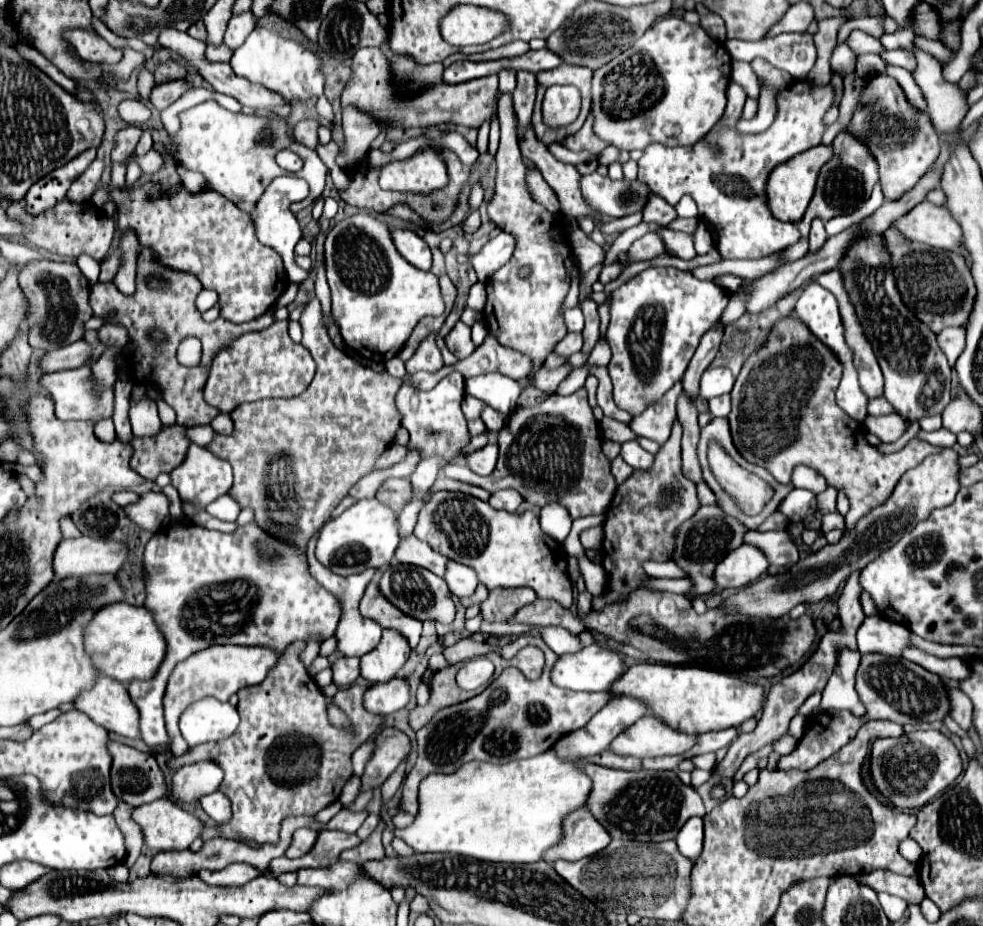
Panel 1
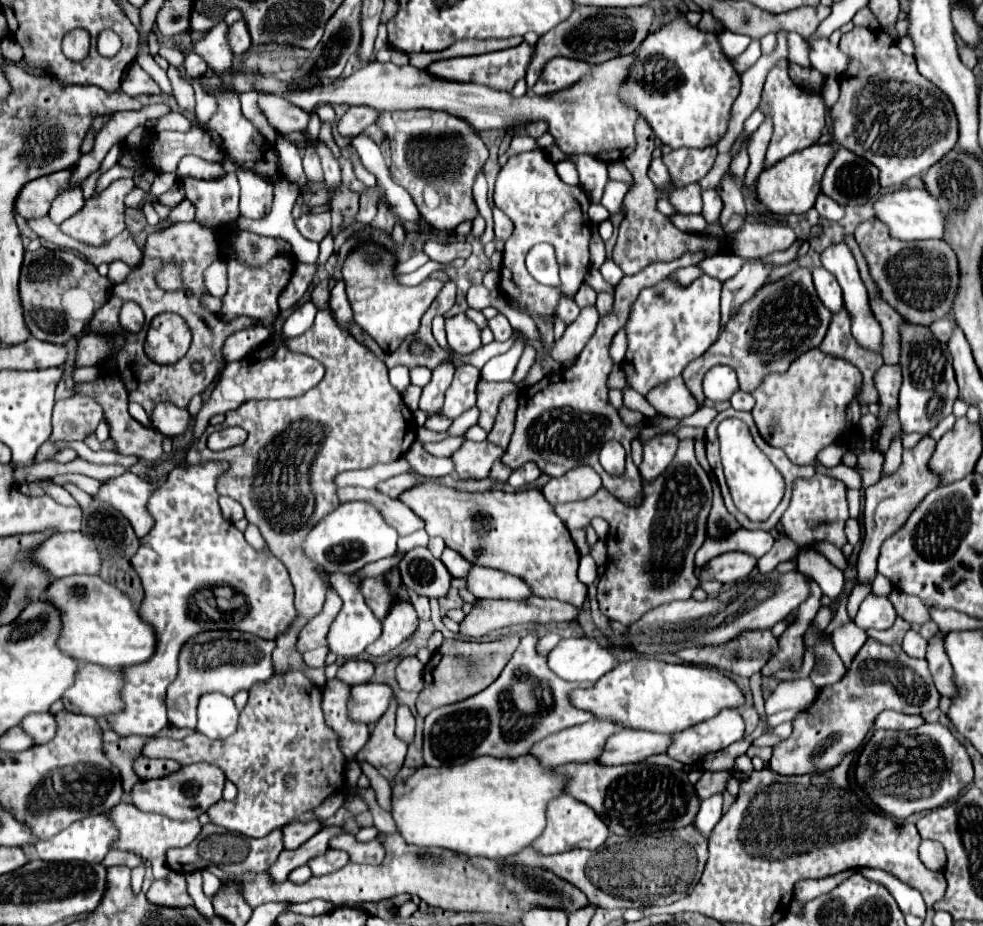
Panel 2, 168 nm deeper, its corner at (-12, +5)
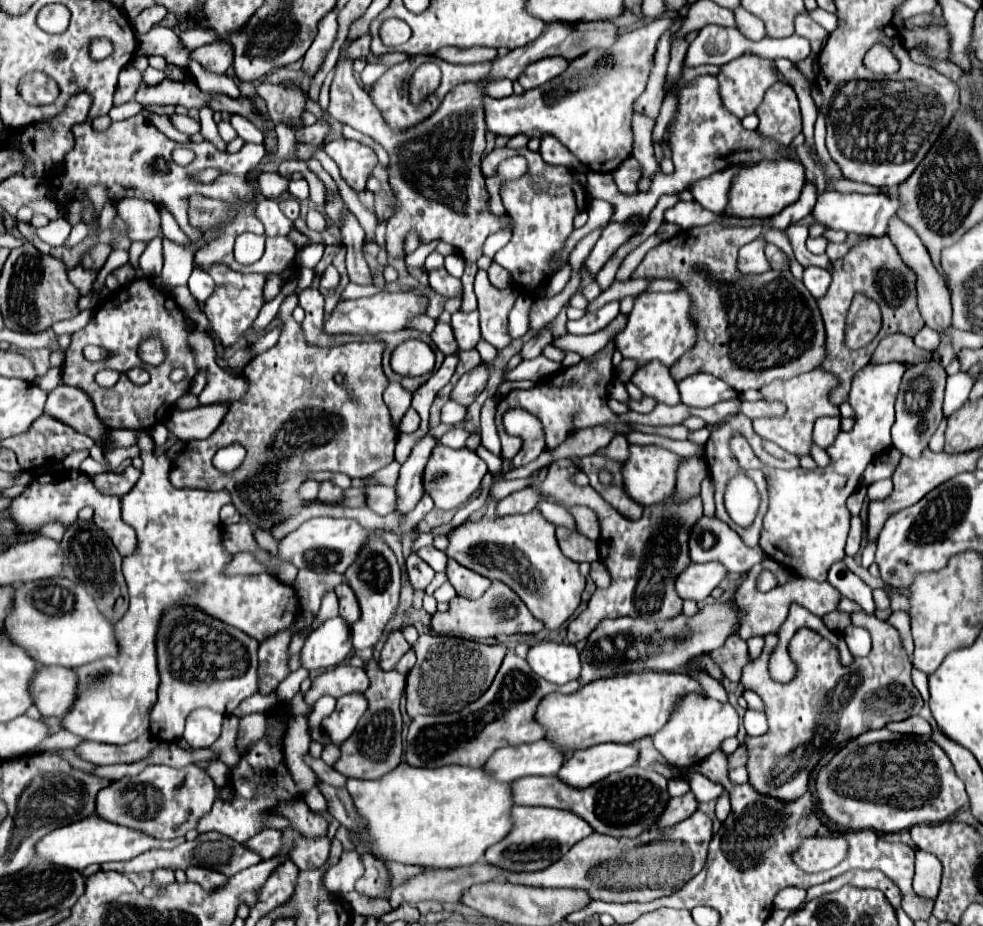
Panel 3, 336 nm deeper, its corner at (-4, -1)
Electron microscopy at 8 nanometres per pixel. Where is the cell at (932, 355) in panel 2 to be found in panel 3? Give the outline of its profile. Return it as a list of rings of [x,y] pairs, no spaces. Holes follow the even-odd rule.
[[[927,364],[925,368],[909,368],[903,376],[903,384],[897,396],[897,420],[893,424],[893,448],[903,456],[921,458],[927,448],[929,438],[935,434],[937,426],[943,420],[943,392],[945,392],[945,370],[941,364]]]

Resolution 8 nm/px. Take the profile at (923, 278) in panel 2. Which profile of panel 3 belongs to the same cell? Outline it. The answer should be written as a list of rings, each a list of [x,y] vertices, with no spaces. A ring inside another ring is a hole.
[[[877,238],[877,242],[861,242],[855,248],[851,248],[851,252],[845,258],[839,258],[839,260],[833,262],[833,274],[831,276],[833,276],[833,282],[831,282],[827,294],[817,300],[821,314],[823,314],[825,330],[827,330],[827,358],[823,360],[821,370],[839,378],[839,386],[835,386],[829,392],[829,400],[833,404],[841,404],[849,396],[853,376],[857,374],[857,370],[861,370],[863,366],[867,366],[871,362],[871,356],[873,356],[881,338],[895,334],[895,332],[905,334],[905,336],[915,336],[917,330],[921,330],[925,322],[923,322],[923,318],[917,310],[915,274],[913,274],[913,270],[909,270],[901,262],[897,248],[883,238]],[[857,292],[863,292],[865,296],[873,298],[881,306],[883,328],[869,346],[859,348],[859,350],[849,350],[849,348],[843,346],[845,314],[849,310],[853,294],[857,294]]]

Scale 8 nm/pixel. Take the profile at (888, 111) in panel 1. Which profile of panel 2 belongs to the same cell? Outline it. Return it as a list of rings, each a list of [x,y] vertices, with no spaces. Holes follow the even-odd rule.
[[[853,28],[849,34],[841,36],[841,50],[853,56],[849,68],[839,76],[841,80],[841,96],[833,106],[835,114],[835,142],[839,146],[857,152],[857,156],[877,164],[879,182],[883,188],[895,190],[913,176],[925,174],[933,164],[937,164],[945,154],[949,154],[957,142],[957,118],[947,96],[935,88],[929,80],[925,80],[915,66],[913,56],[905,56],[897,44],[883,34],[881,30],[873,32],[867,28]]]

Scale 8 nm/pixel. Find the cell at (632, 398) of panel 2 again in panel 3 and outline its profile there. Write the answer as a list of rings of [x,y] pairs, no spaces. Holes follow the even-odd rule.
[[[643,398],[643,400],[639,400],[639,402],[635,402],[635,400],[631,400],[629,402],[629,408],[631,410],[635,410],[635,412],[651,412],[653,408],[657,406],[657,402],[653,402],[653,398]]]

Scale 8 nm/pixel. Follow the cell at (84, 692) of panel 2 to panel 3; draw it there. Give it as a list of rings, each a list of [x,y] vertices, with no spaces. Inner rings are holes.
[[[43,666],[31,678],[29,694],[33,694],[33,704],[37,706],[37,710],[41,712],[43,718],[49,718],[49,716],[61,718],[73,706],[73,700],[75,700],[75,694],[77,694],[77,676],[75,676],[73,670],[63,668],[63,666]]]

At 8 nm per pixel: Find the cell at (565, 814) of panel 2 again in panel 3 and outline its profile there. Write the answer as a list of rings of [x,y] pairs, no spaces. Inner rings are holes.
[[[513,806],[513,830],[497,846],[485,850],[483,860],[501,866],[509,872],[537,872],[551,866],[565,854],[571,846],[581,842],[593,832],[593,828],[577,814],[555,810],[555,808],[533,808],[533,806]]]

